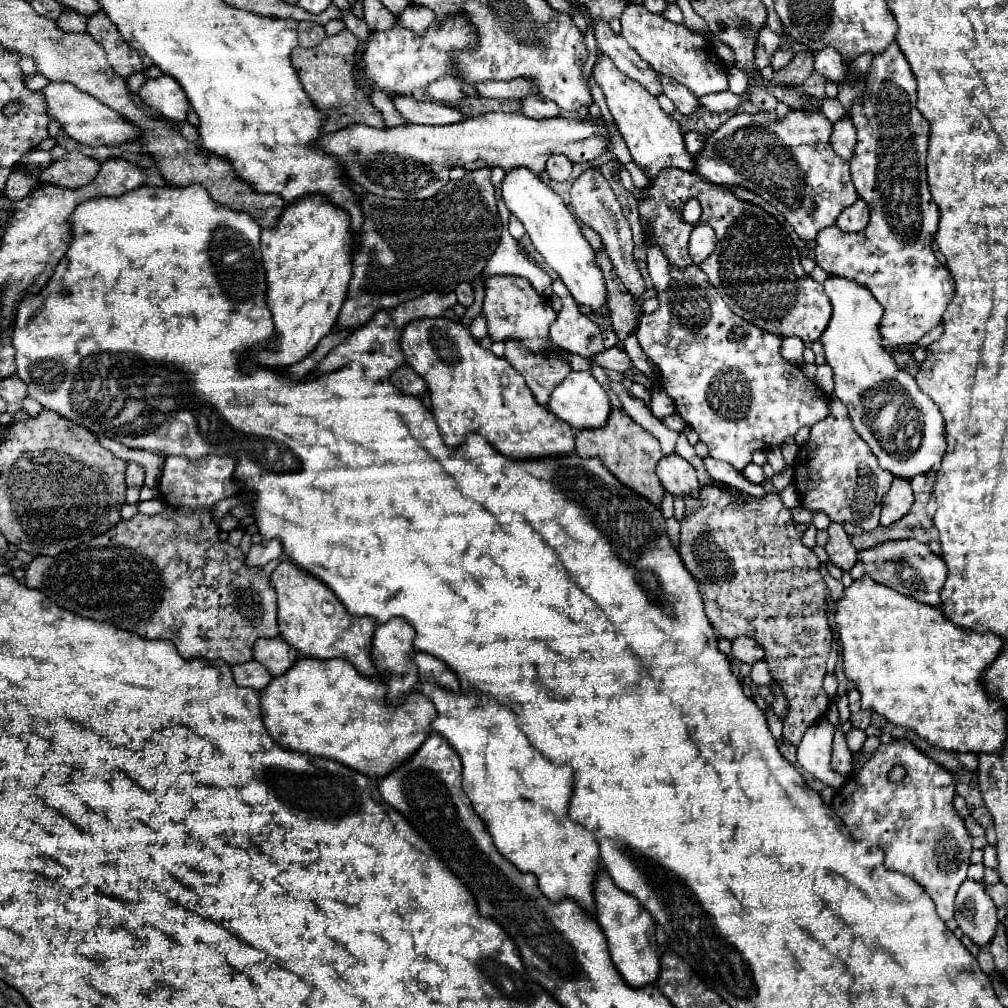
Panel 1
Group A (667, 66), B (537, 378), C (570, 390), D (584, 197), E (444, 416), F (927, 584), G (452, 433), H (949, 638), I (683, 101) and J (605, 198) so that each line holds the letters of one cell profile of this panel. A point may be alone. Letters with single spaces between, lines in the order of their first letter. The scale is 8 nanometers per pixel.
A
B
C
D J
E G
F
H
I

